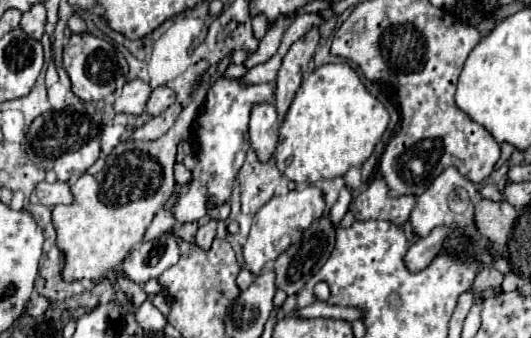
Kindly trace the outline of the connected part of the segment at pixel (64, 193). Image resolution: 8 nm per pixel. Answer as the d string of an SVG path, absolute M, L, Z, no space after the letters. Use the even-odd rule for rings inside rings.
M39 182L35 190L33 190L31 202L45 204L45 206L51 206L51 208L57 206L57 204L71 204L71 200L73 200L67 182L53 182L53 184ZM35 190L37 190L37 196L35 196Z

